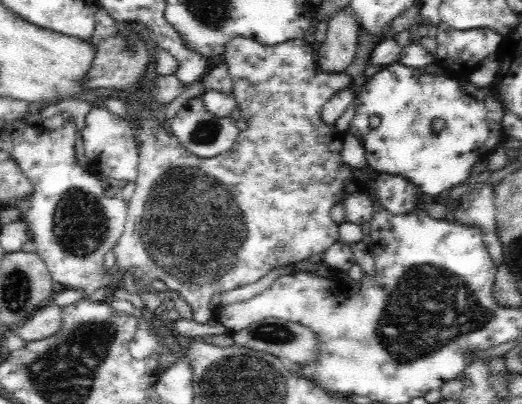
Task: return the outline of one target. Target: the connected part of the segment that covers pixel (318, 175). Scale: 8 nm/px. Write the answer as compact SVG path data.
M235 37L231 39L226 46L225 65L232 85L232 98L235 100L237 108L241 108L240 115L243 115L248 125L244 131L240 131L235 143L217 157L207 159L199 158L189 153L175 136L168 137L163 127L163 122L155 118L151 109L139 109L135 111L136 119L133 119L133 131L137 140L137 148L139 148L139 165L137 165L138 175L136 179L136 188L129 198L127 205L127 219L123 235L119 243L112 249L116 255L116 266L121 269L141 269L142 273L151 279L159 279L167 285L168 289L175 291L187 305L191 306L192 319L197 323L205 323L213 315L209 311L209 303L211 297L215 293L225 293L231 289L239 289L244 285L251 285L255 281L259 281L261 277L265 277L271 270L281 267L292 266L300 261L309 259L311 255L323 253L335 243L341 241L339 238L338 225L331 220L331 209L336 203L343 202L351 195L366 195L372 201L376 201L381 207L385 208L389 213L397 216L408 215L419 208L421 203L422 191L409 178L405 176L396 176L378 172L371 169L369 165L365 168L355 168L342 162L340 151L342 148L342 137L335 127L326 125L323 122L322 107L323 104L331 97L331 94L339 91L339 88L351 87L350 76L344 73L327 73L319 70L318 67L318 51L316 44L309 44L306 38L299 38L286 41L285 44L267 47L257 44L257 41L245 39L243 37Z

